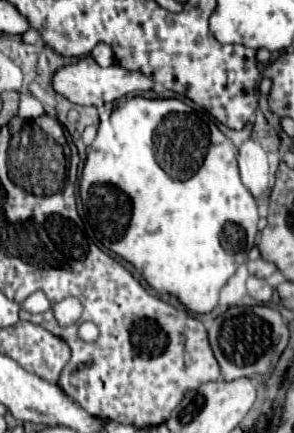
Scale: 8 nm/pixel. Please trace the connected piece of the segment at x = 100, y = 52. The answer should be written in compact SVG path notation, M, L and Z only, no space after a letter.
M98 44L94 50L92 50L92 58L100 64L100 66L112 66L114 64L114 54L112 54L112 48L108 44Z

